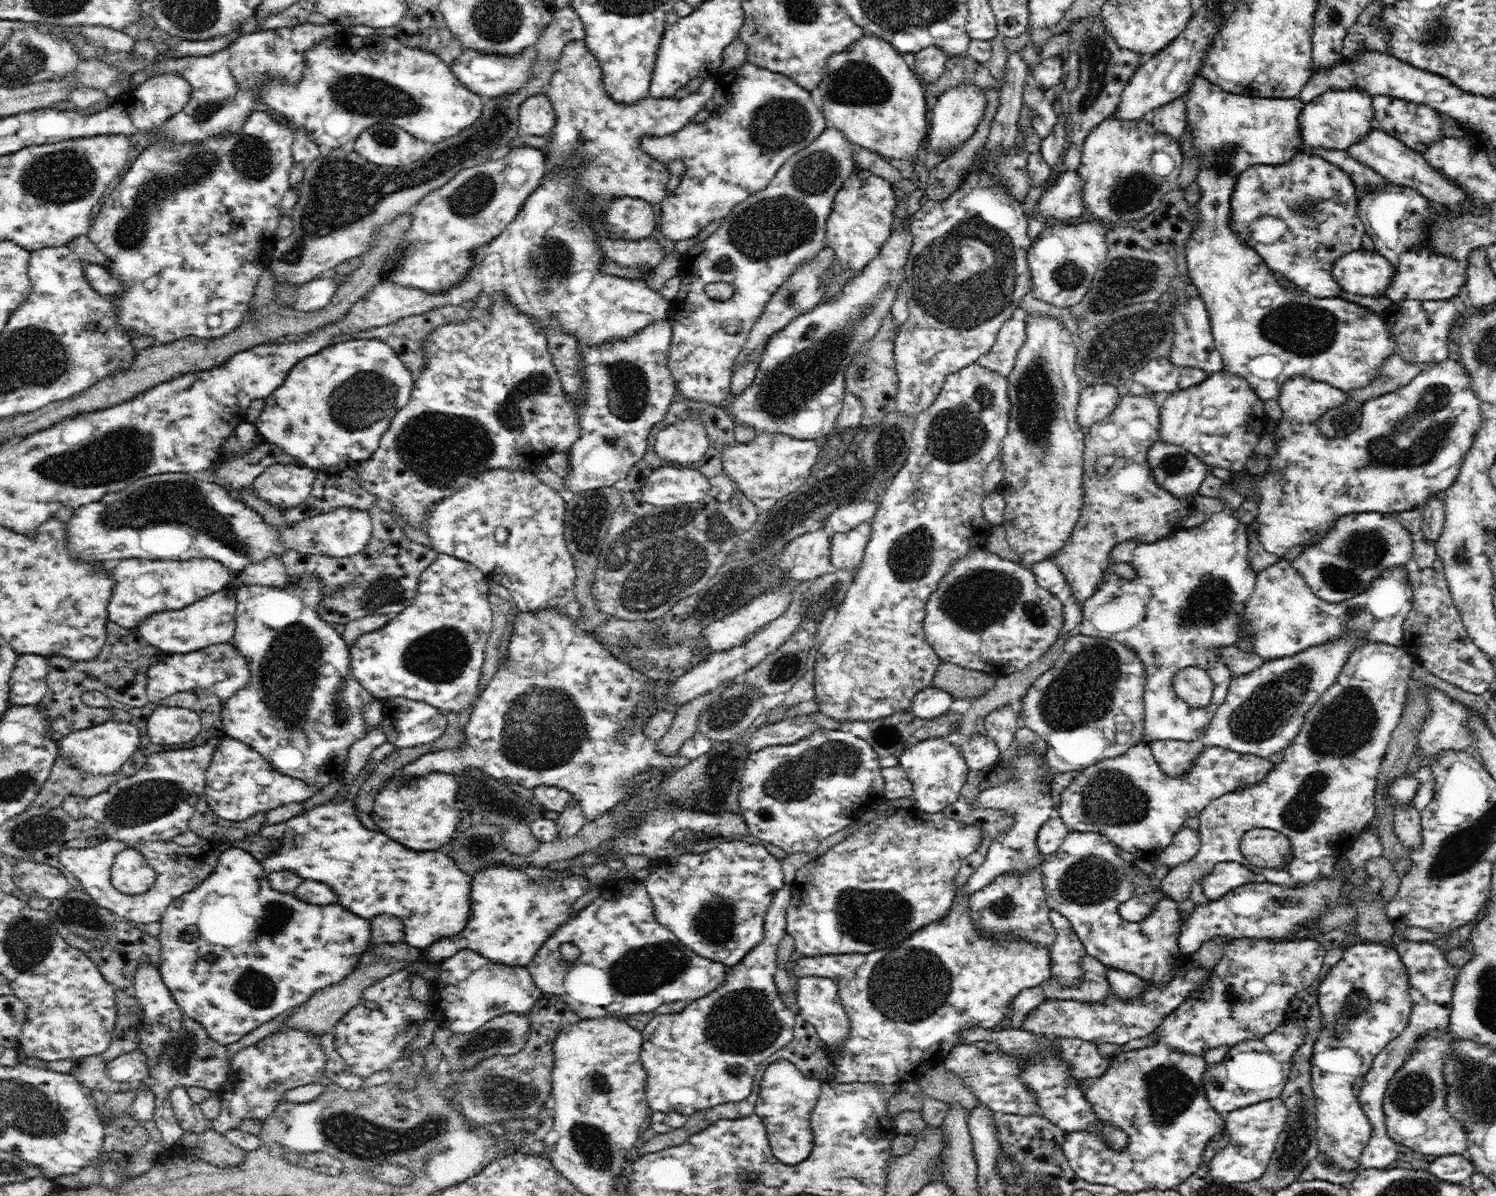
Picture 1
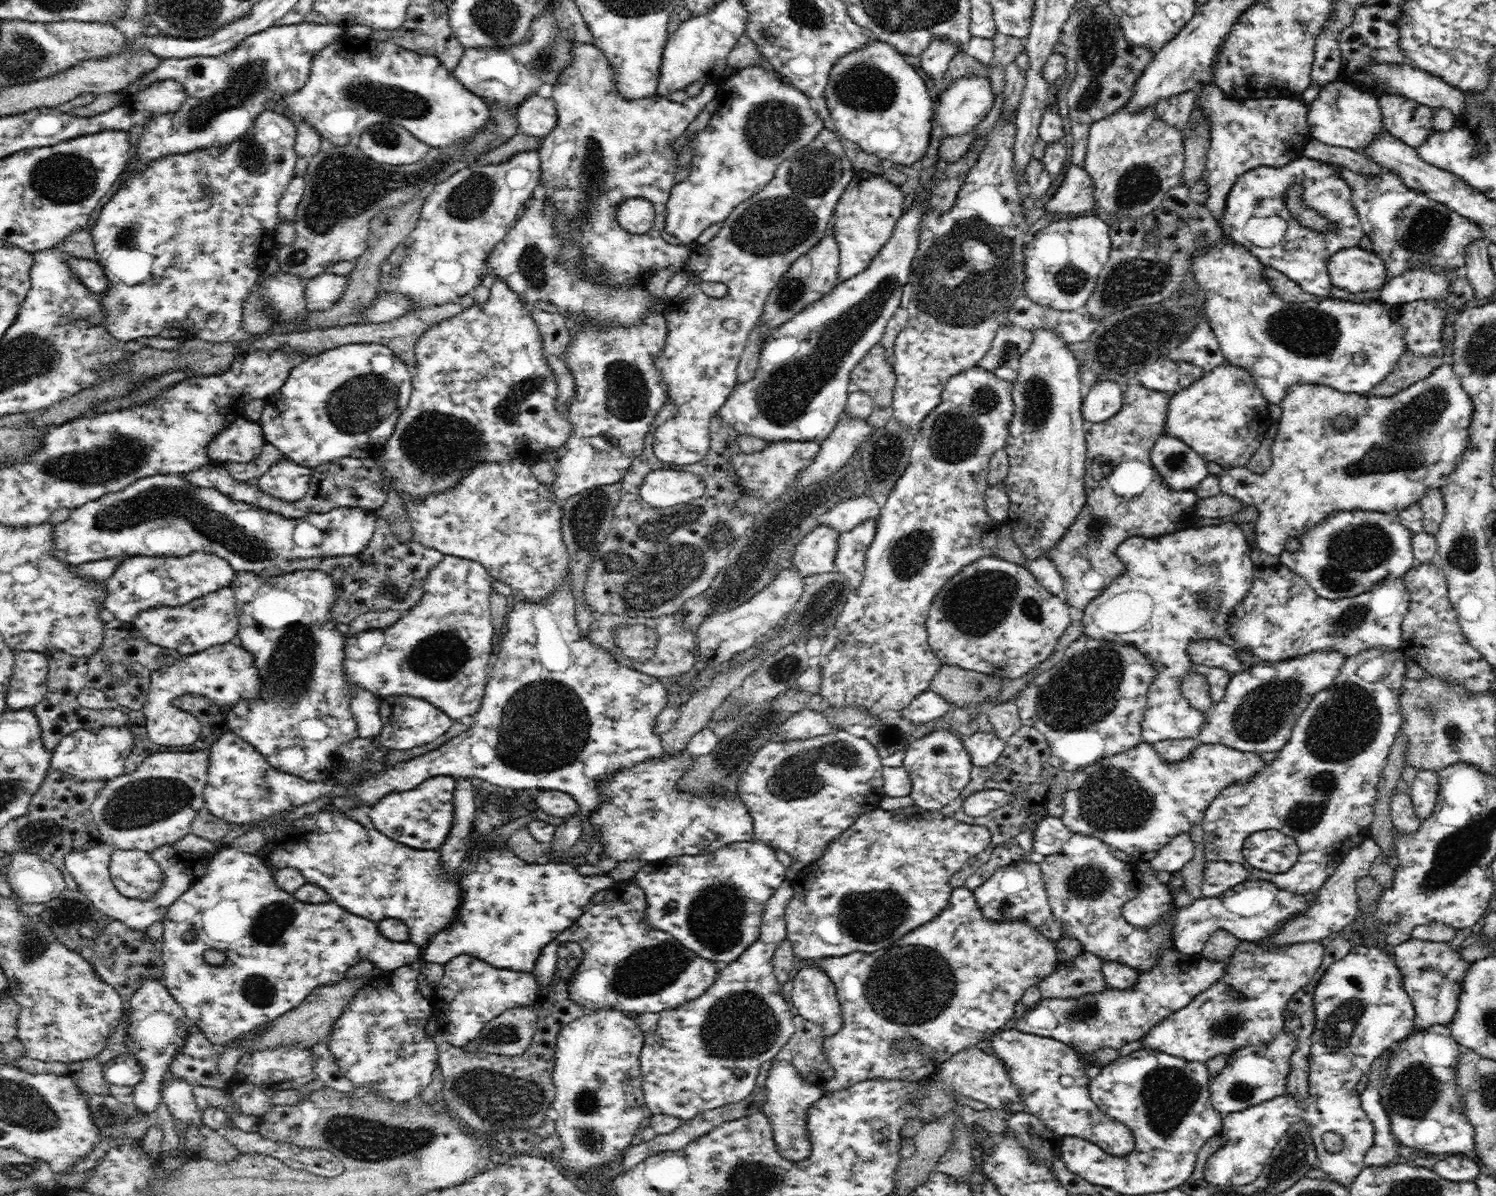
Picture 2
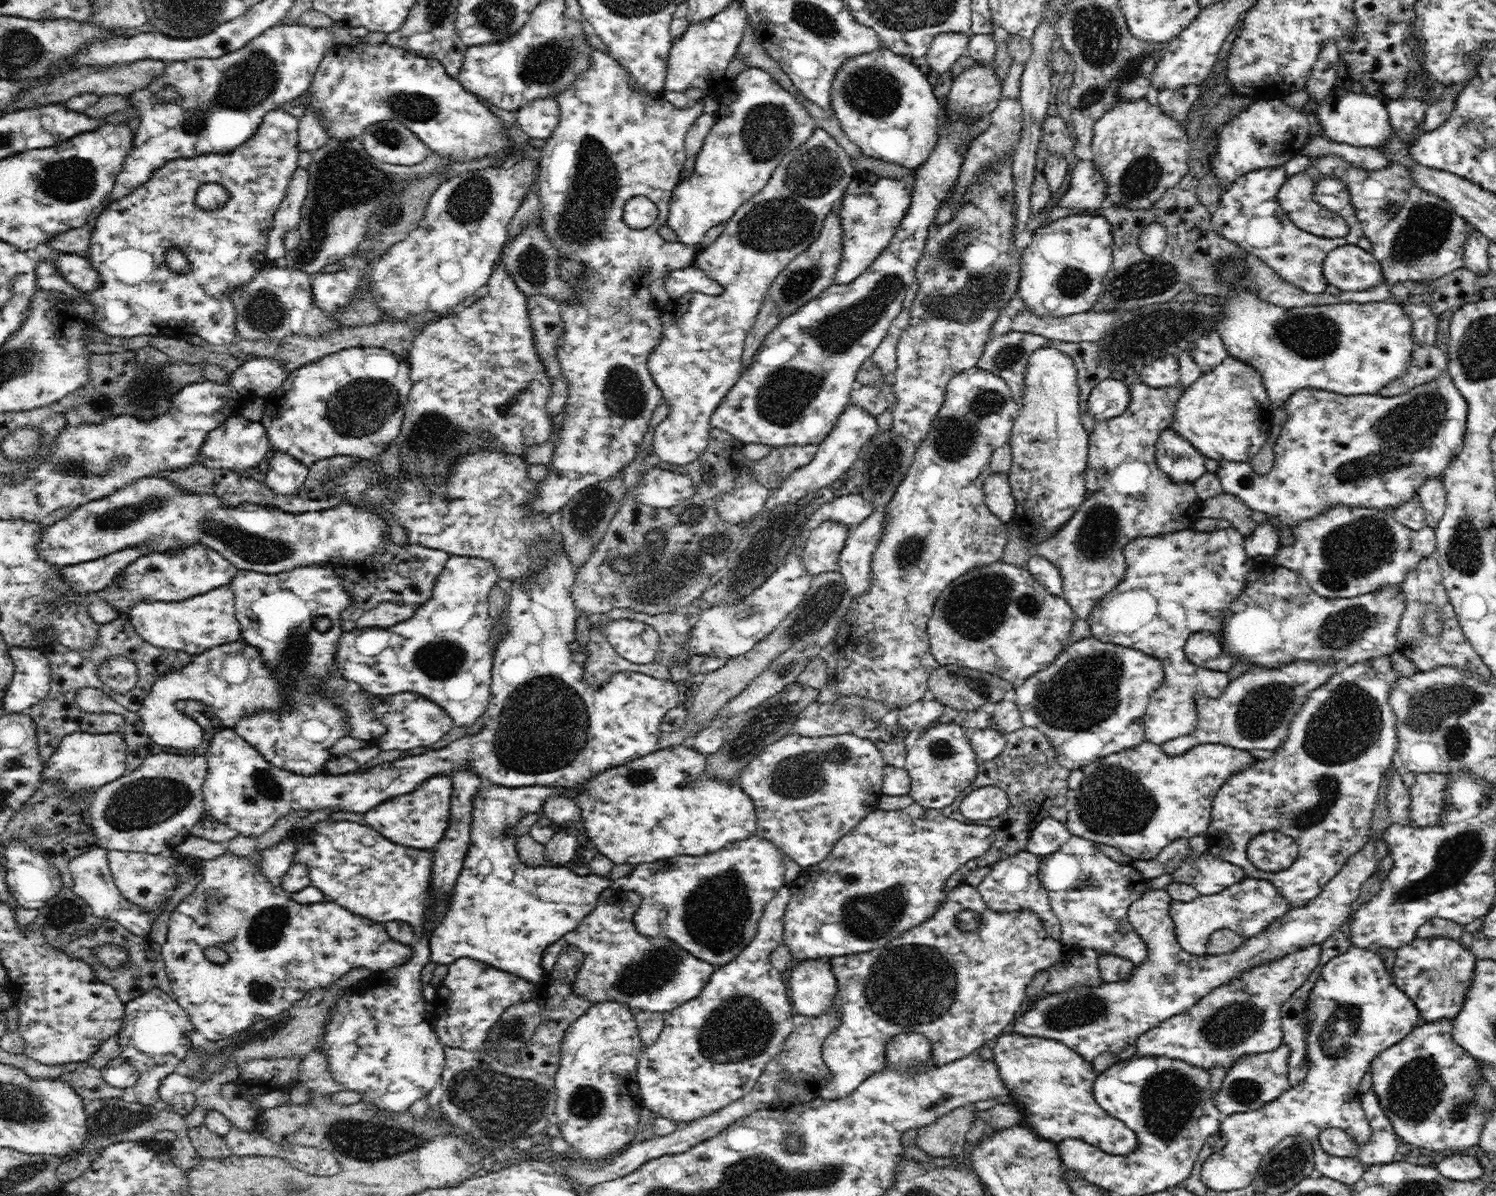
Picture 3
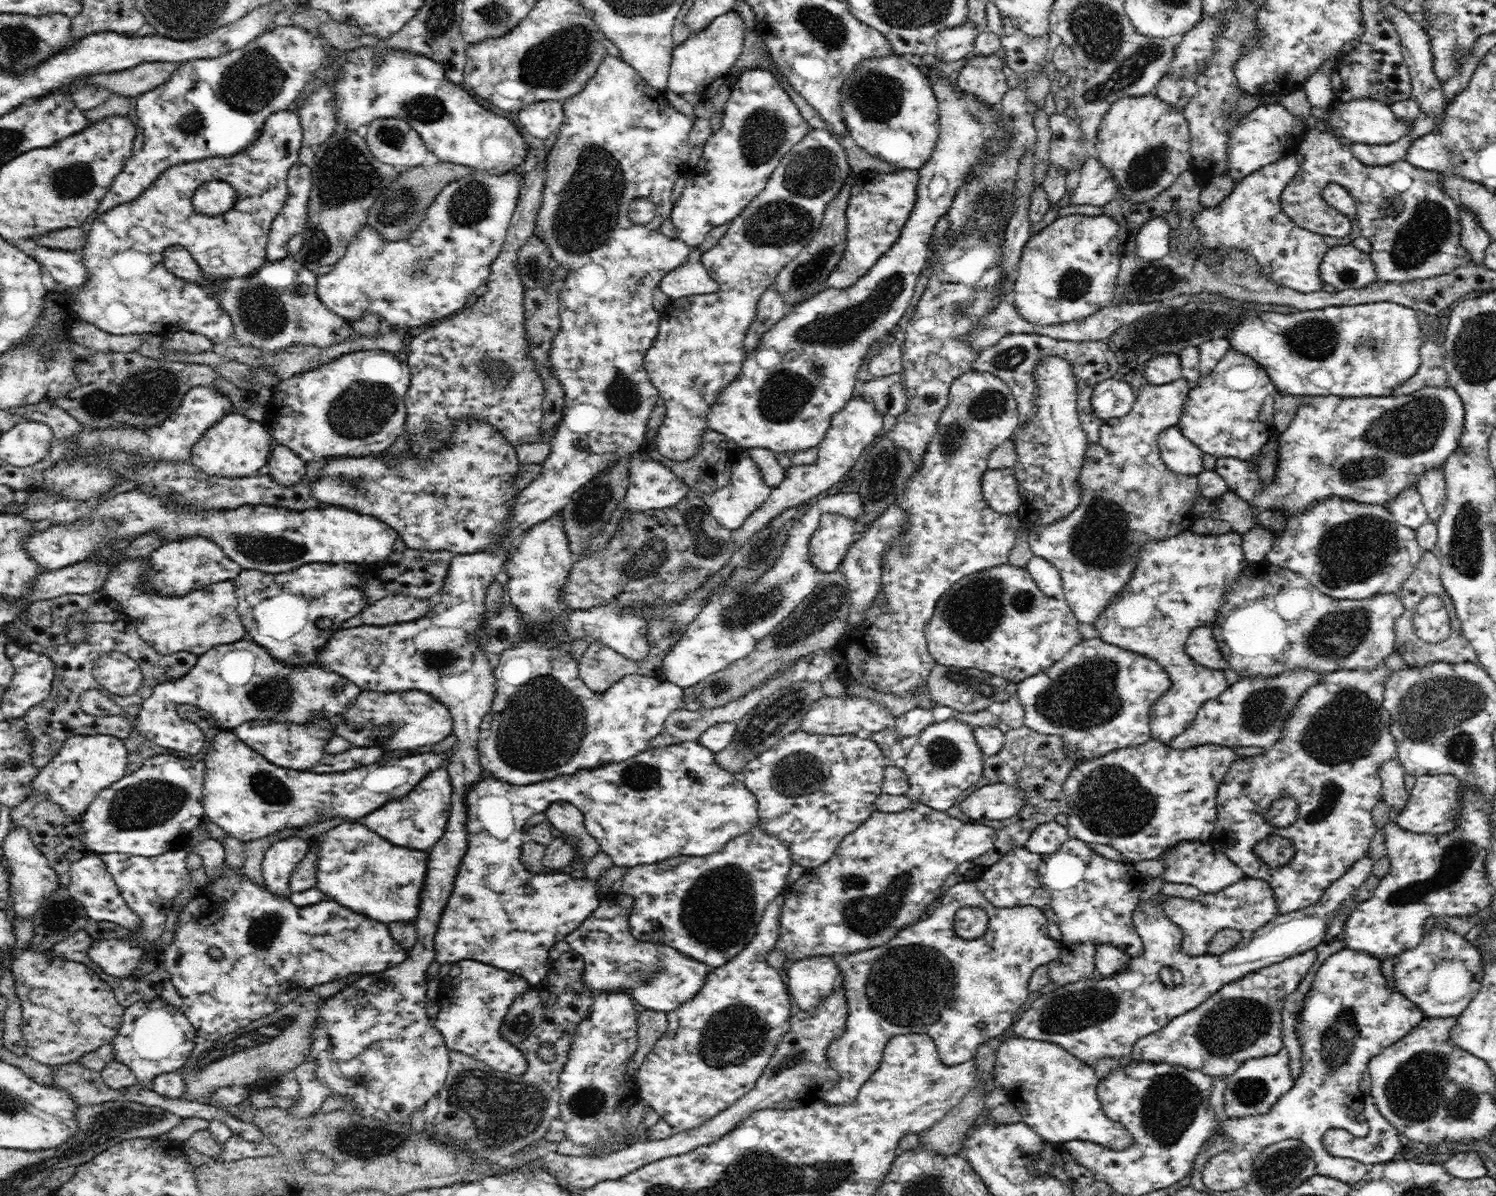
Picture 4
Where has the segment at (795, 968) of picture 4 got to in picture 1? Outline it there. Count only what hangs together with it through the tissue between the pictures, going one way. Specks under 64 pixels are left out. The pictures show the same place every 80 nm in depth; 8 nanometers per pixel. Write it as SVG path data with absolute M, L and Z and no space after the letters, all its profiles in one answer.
M804 975L794 980L799 1014L806 1023L814 1025L822 1042L826 1043L831 1054L839 1051L839 1044L848 1036L849 1021L843 1003L840 1002L838 985L831 978Z

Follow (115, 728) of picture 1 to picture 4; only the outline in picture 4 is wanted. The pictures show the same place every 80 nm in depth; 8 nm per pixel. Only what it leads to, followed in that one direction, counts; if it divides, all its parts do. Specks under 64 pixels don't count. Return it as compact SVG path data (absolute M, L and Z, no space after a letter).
M107 734L70 736L63 744L60 753L52 758L47 766L40 769L31 794L45 794L48 801L60 806L60 809L72 819L80 819L88 811L96 795L126 775L128 752L125 742Z

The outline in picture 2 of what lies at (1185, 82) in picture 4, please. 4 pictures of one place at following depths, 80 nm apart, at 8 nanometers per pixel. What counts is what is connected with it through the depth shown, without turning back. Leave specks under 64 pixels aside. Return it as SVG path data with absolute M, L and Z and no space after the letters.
M1187 90L1168 98L1163 98L1154 104L1156 117L1166 124L1174 125L1182 131L1190 118L1190 112L1195 108L1196 90Z

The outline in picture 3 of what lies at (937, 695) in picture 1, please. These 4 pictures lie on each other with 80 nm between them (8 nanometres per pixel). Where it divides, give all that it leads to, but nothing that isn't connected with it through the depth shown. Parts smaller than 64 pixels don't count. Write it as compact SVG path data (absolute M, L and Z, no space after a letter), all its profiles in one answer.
M927 696L899 709L898 724L904 730L920 730L936 721L942 715L944 704Z

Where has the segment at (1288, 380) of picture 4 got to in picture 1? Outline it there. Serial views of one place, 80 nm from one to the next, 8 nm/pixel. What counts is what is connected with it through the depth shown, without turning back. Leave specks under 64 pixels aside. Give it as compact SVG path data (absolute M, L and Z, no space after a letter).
M1202 74L1194 76L1194 82L1190 86L1190 90L1183 95L1186 97L1186 126L1192 127L1192 143L1194 143L1194 151L1198 155L1198 176L1196 176L1196 183L1200 187L1200 200L1196 204L1198 209L1198 224L1196 228L1192 228L1192 234L1190 238L1186 240L1185 253L1186 261L1188 263L1189 277L1192 284L1197 287L1200 298L1204 300L1204 305L1207 308L1212 335L1214 336L1215 347L1220 351L1220 356L1223 360L1224 371L1246 379L1248 385L1258 394L1258 397L1262 401L1268 401L1271 399L1278 400L1282 384L1286 380L1292 378L1292 376L1309 376L1314 380L1320 382L1327 382L1339 388L1344 393L1352 391L1352 388L1364 388L1370 384L1370 380L1374 380L1382 366L1386 364L1388 357L1394 354L1394 348L1396 348L1396 340L1388 333L1387 324L1384 323L1384 317L1380 312L1373 311L1370 308L1364 308L1354 302L1344 300L1344 298L1317 298L1302 294L1301 296L1290 291L1290 289L1284 289L1282 284L1278 281L1278 276L1273 273L1272 270L1266 265L1266 262L1260 255L1254 250L1245 240L1242 240L1234 231L1231 229L1231 198L1233 190L1236 186L1237 178L1246 170L1254 165L1278 165L1286 164L1290 162L1294 156L1298 153L1304 152L1302 148L1302 133L1300 133L1300 119L1299 114L1302 112L1302 108L1305 104L1299 97L1292 98L1262 98L1254 96L1244 96L1242 94L1232 94L1227 90L1222 90L1220 85L1212 84Z

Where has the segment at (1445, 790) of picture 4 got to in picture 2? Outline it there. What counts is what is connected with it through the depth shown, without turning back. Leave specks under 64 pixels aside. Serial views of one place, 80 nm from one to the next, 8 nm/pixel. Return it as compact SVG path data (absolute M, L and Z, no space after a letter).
M1418 771L1408 791L1414 811L1421 822L1426 821L1432 815L1437 804L1438 790L1440 790L1440 778L1435 771Z

